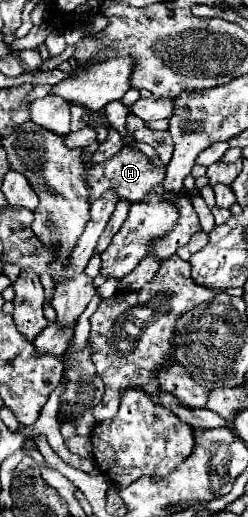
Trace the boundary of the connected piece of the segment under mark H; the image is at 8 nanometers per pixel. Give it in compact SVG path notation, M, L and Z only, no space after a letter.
M124 147L120 149L112 159L104 163L96 163L90 169L90 201L96 201L106 189L116 189L120 199L130 199L132 203L142 201L148 191L162 191L162 179L166 175L166 169L156 167L150 163L150 159L136 147Z

